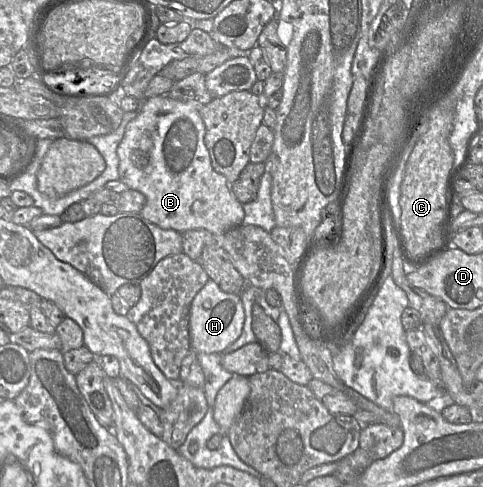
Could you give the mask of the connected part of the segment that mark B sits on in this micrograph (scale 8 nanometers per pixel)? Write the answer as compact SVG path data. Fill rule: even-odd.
M158 95L141 100L138 115L126 126L124 137L117 148L119 180L129 189L144 194L146 201L140 214L162 229L184 232L206 229L217 238L229 229L243 223L244 210L233 195L225 176L217 173L211 164L210 154L204 144L205 124L200 115L204 105L188 103Z

